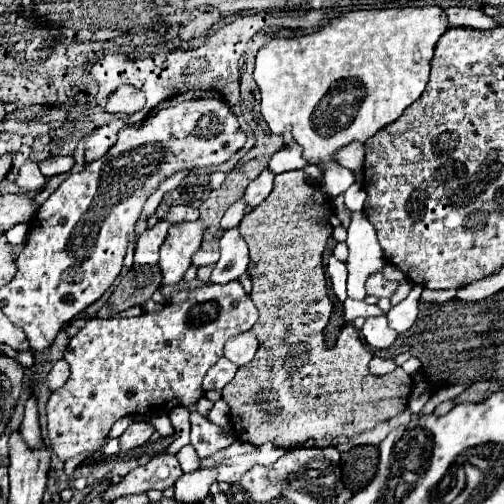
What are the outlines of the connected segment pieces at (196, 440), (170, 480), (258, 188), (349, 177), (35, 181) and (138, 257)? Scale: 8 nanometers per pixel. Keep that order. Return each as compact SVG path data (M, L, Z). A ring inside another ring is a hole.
M228 282L228 284L206 284L192 290L176 292L160 312L144 312L136 318L92 318L76 332L76 336L70 338L64 360L70 364L70 378L66 384L52 392L46 404L46 418L48 418L48 438L50 448L60 460L68 460L80 454L92 456L104 442L106 434L110 432L112 424L120 416L158 416L168 414L176 406L190 408L190 444L194 446L196 454L200 458L206 458L226 446L230 446L236 438L234 436L222 436L220 428L212 424L206 416L200 416L192 404L204 396L202 392L202 376L206 370L218 362L222 356L224 344L242 334L248 332L254 322L258 320L258 310L250 296L244 292L242 284Z
M156 454L146 466L138 466L136 470L126 474L118 484L110 484L104 490L102 500L114 502L122 496L144 494L148 490L160 490L162 492L162 490L170 488L174 484L174 480L178 480L182 474L184 472L182 472L176 456Z
M264 170L256 180L252 180L252 182L248 184L248 188L244 190L242 200L244 200L250 208L256 208L256 206L262 204L262 202L268 198L268 194L272 192L272 180L274 180L274 174Z
M438 6L356 10L332 20L314 34L272 40L260 48L254 80L262 94L262 116L272 132L290 132L302 146L302 158L324 172L324 196L340 196L354 184L354 174L342 168L334 154L350 142L366 142L366 138L396 122L404 110L420 98L428 82L434 46L446 28L446 14Z
M26 162L26 164L20 168L20 174L18 174L16 184L18 184L22 190L28 190L28 192L40 192L40 190L44 190L44 186L46 186L46 178L44 178L42 172L38 170L38 164Z
M160 220L136 240L136 252L134 252L136 264L150 264L152 266L158 262L158 250L162 246L162 242L166 240L170 226L172 226L170 222Z

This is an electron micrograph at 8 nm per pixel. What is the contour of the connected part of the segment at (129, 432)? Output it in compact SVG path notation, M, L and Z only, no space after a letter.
M134 422L126 428L126 432L118 438L120 440L120 452L128 452L136 446L142 446L148 442L150 434L154 432L154 426L148 422Z

